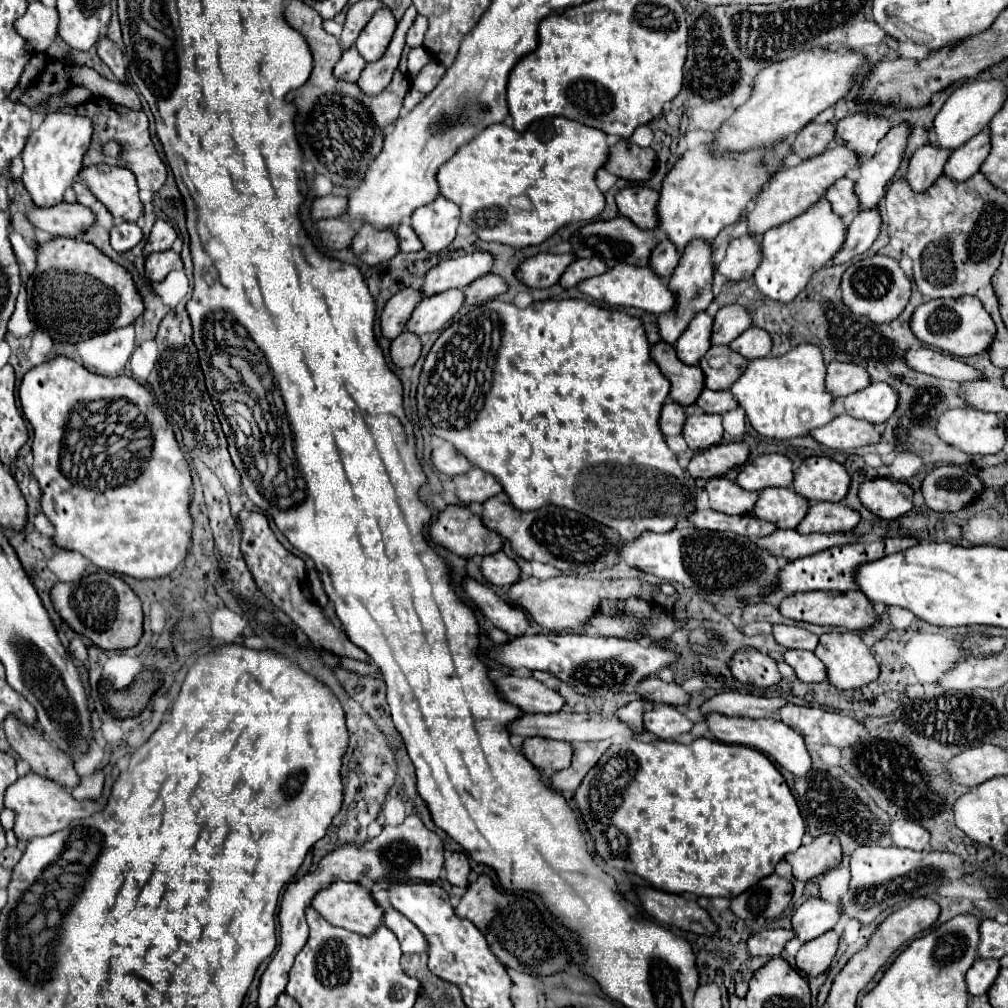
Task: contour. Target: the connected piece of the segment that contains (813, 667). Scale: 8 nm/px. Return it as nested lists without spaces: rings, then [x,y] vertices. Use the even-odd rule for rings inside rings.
[[[786,651],[784,661],[796,671],[796,677],[804,683],[820,683],[826,679],[824,665],[810,651]]]

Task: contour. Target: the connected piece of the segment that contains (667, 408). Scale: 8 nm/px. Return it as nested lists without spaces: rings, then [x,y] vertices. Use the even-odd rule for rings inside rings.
[[[666,401],[662,407],[662,415],[660,415],[660,431],[664,437],[672,437],[672,435],[680,435],[682,433],[682,425],[684,425],[686,413],[682,405],[676,405],[674,401]]]

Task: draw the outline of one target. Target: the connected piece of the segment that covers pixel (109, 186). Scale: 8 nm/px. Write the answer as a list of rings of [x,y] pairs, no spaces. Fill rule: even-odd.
[[[100,163],[84,167],[78,177],[116,219],[136,221],[142,215],[136,177],[130,169]]]

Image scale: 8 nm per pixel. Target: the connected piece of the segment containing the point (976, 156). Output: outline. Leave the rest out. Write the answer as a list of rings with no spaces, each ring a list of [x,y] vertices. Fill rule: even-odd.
[[[986,129],[984,133],[972,137],[972,141],[966,141],[966,145],[962,145],[960,149],[952,151],[952,155],[948,157],[944,165],[944,175],[950,177],[952,181],[962,183],[980,169],[988,153],[990,153],[990,137]]]

